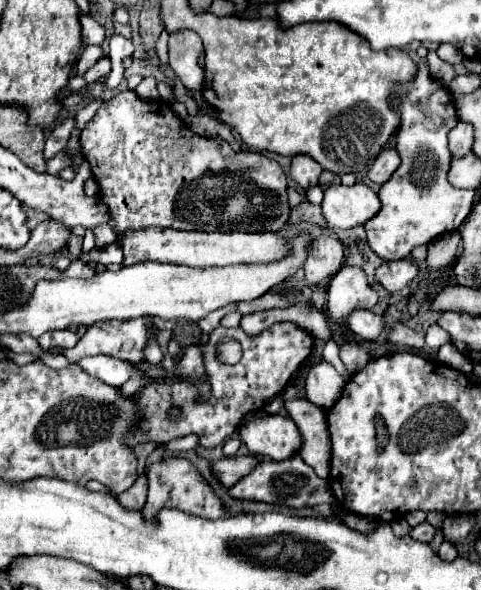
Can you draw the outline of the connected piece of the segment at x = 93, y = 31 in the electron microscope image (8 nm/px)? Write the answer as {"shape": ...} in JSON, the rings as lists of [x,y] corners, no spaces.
{"shape":[[[81,16],[81,36],[83,36],[83,44],[85,46],[103,46],[105,40],[105,28],[101,24],[97,24],[91,16]]]}

